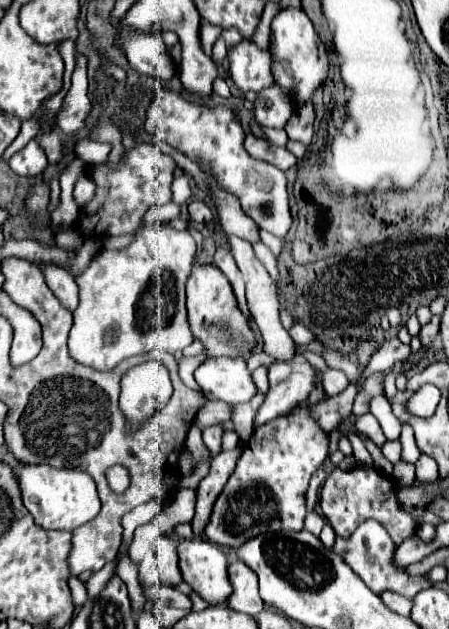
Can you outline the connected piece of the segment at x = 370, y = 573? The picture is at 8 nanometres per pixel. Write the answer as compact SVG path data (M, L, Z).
M365 520L365 524L361 524L357 528L357 532L353 532L353 536L341 540L335 540L333 552L341 554L345 558L345 562L351 566L351 570L365 582L367 588L371 588L375 594L381 594L383 590L393 590L401 596L413 598L421 588L429 588L429 580L427 576L407 576L403 572L403 568L393 564L393 552L395 552L395 544L393 540L389 540L389 534L385 532L385 528L381 524L377 524L375 520Z

